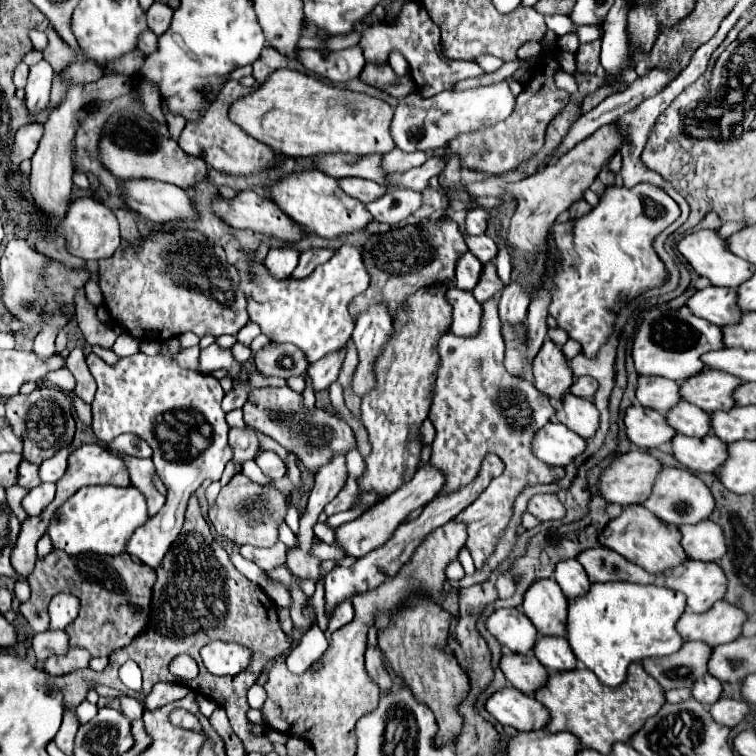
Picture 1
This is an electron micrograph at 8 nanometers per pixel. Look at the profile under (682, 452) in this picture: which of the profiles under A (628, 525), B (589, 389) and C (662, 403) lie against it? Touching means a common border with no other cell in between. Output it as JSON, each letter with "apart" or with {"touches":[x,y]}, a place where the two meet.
{"A":"apart","B":"apart","C":"apart"}

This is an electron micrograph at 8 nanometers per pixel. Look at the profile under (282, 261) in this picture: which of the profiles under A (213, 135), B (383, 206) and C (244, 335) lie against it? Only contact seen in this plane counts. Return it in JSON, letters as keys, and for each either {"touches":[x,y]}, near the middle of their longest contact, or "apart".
{"A":"apart","B":"apart","C":"apart"}

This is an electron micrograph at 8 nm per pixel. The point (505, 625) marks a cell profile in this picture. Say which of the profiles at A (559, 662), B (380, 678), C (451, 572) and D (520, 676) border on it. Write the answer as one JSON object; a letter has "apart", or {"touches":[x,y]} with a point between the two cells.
{"A":{"touches":[536,643]},"B":"apart","C":"apart","D":{"touches":[517,653]}}

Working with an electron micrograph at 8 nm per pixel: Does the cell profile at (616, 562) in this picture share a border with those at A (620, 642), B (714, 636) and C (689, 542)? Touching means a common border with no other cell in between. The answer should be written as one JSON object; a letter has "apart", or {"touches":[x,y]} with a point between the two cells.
{"A":{"touches":[625,581]},"B":"apart","C":"apart"}

